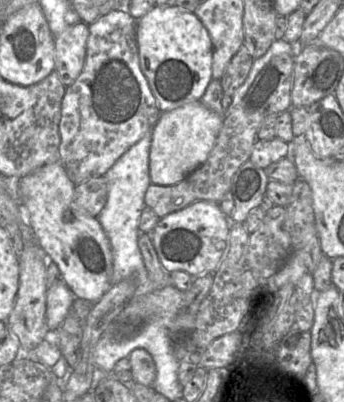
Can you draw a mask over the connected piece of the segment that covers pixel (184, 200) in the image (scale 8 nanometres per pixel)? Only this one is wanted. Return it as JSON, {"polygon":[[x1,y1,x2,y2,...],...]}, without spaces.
{"polygon":[[281,54,273,57,260,71,234,111,224,118,222,128,208,159,183,181,175,185,160,186,151,183,145,194,146,206,163,218,197,201,207,200,219,203,231,191,235,173,250,160,263,121,269,115,290,111,292,108,293,77,294,56]]}

